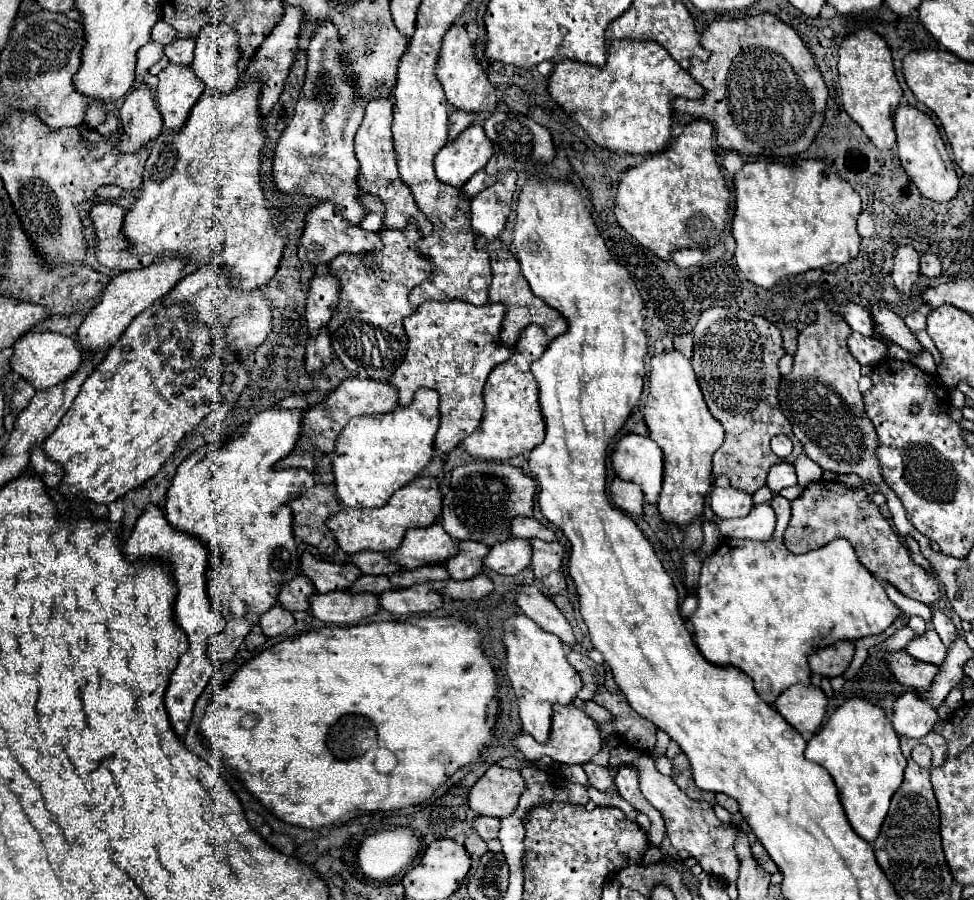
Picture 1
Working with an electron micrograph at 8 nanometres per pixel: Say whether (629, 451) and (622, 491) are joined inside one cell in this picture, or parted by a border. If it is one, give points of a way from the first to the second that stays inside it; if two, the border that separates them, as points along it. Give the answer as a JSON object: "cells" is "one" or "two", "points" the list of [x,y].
{"cells":"two","points":[[617,477],[621,478],[621,480],[626,480],[638,484],[643,491],[644,503]]}

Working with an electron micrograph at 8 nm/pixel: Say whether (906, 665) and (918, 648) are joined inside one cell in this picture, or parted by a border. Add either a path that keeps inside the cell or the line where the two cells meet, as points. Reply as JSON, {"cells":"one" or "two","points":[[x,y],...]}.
{"cells":"two","points":[[905,649],[911,656],[913,656],[913,658],[921,660],[921,662],[936,664],[939,667]]}

